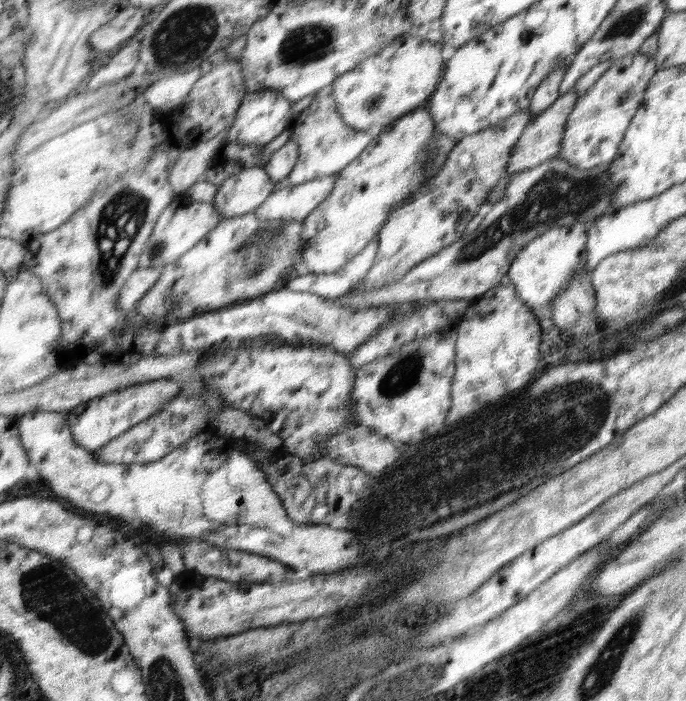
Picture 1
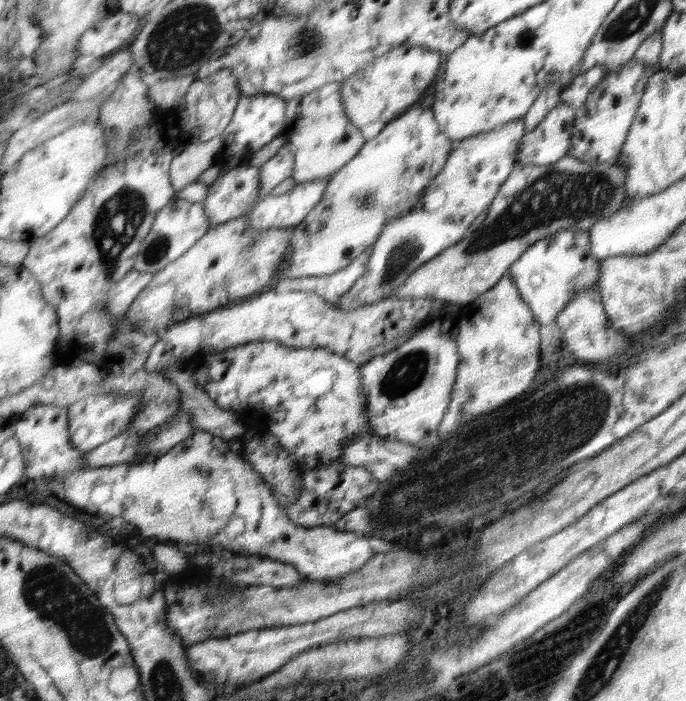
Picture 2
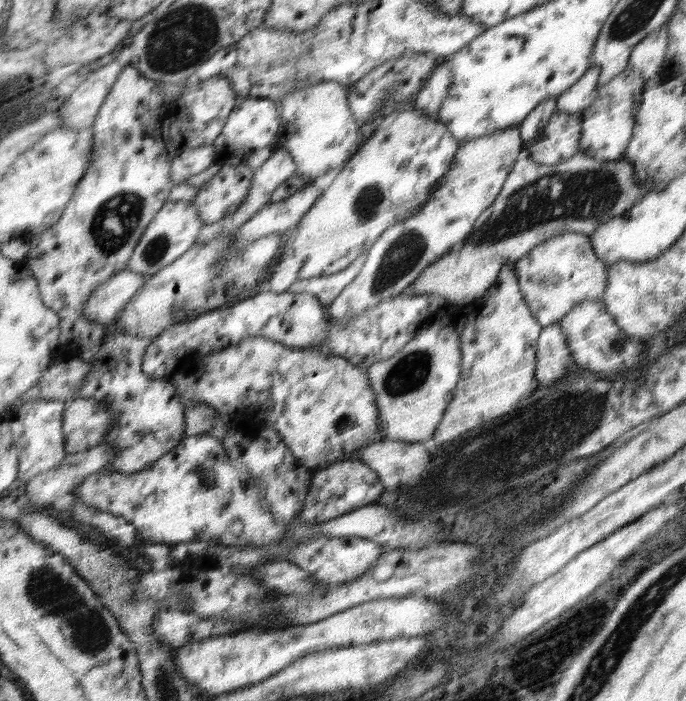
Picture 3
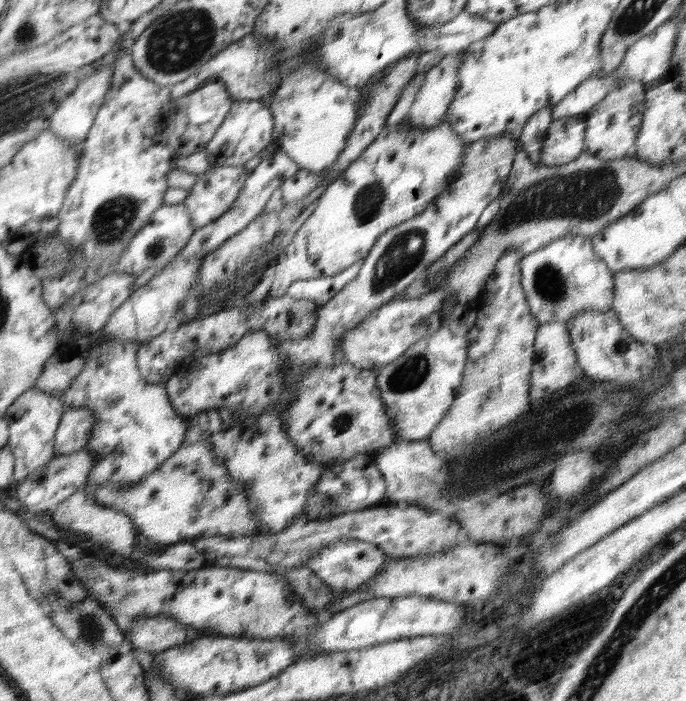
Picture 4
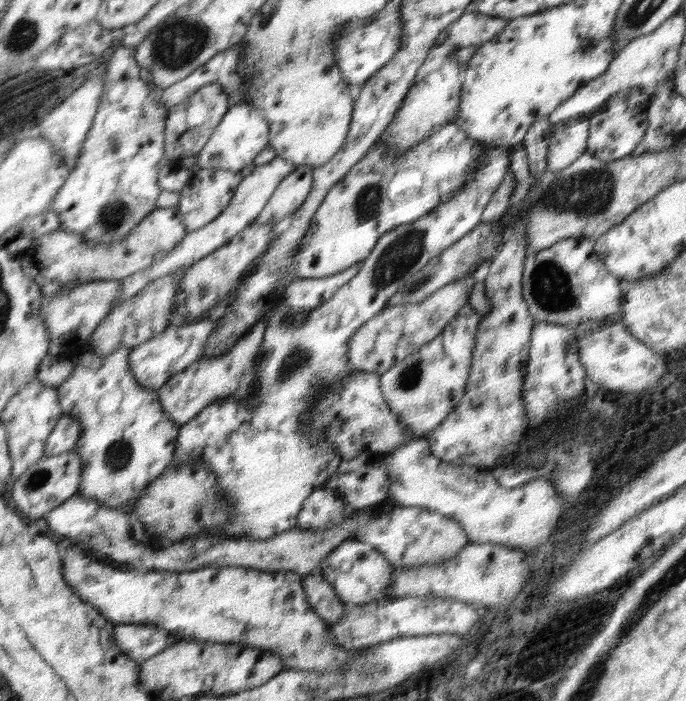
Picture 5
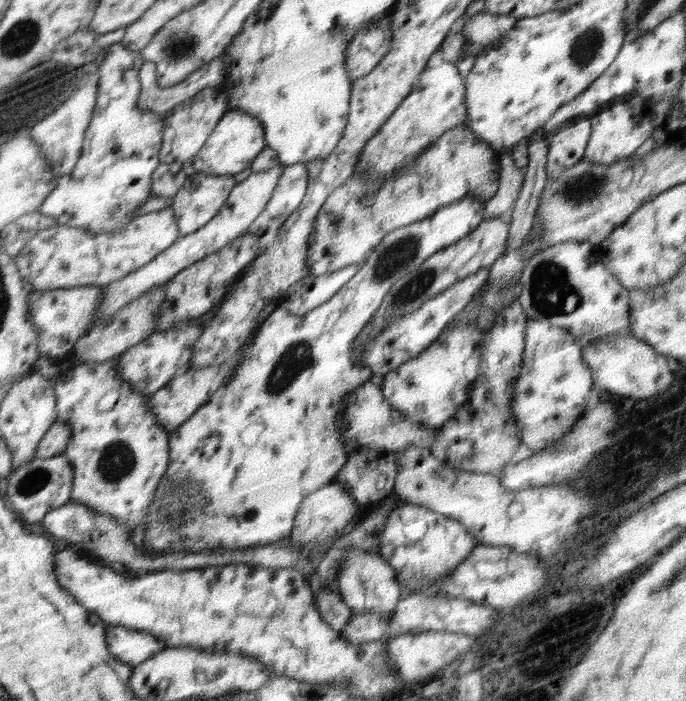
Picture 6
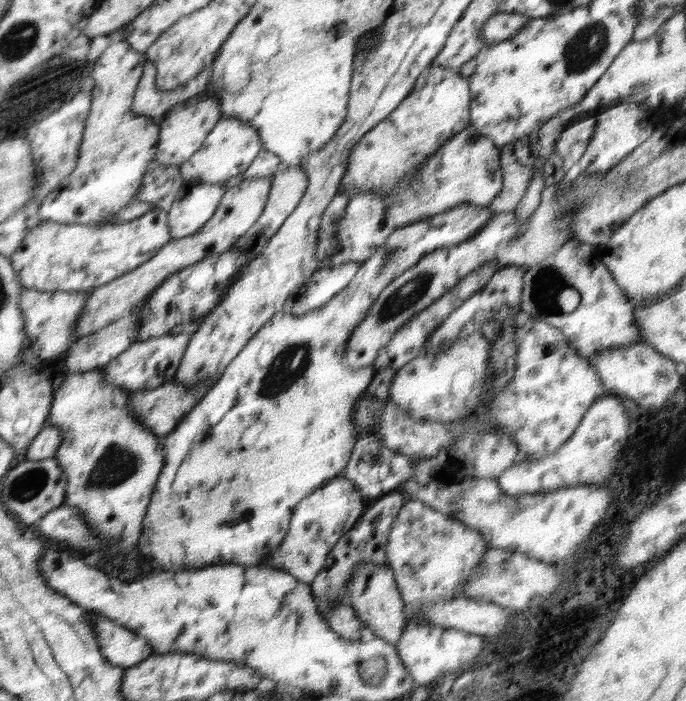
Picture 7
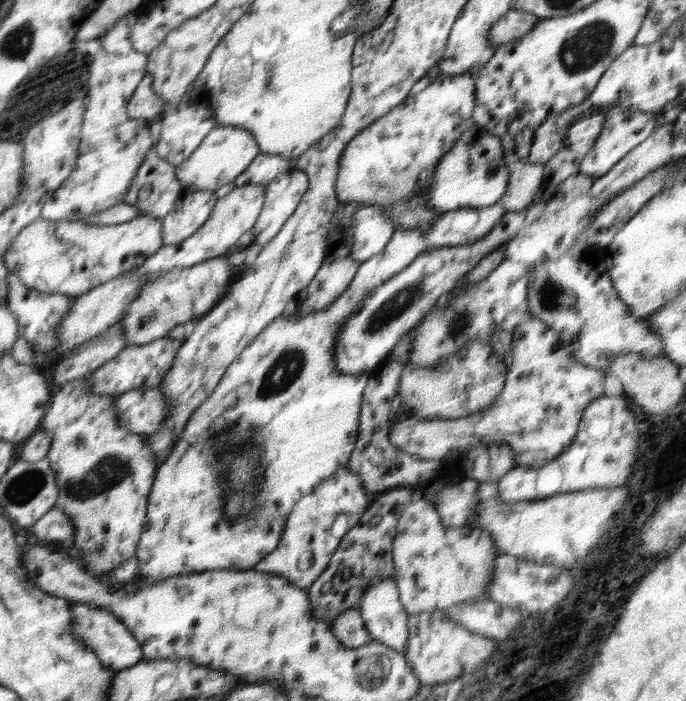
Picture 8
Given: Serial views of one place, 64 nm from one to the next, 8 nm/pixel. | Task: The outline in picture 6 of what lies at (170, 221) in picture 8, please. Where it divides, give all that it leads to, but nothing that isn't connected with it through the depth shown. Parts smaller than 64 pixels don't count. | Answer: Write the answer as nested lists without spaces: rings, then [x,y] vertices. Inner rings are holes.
[[[198,173],[194,180],[174,196],[171,204],[178,223],[180,236],[202,228],[224,206],[226,198],[237,186],[234,175]]]

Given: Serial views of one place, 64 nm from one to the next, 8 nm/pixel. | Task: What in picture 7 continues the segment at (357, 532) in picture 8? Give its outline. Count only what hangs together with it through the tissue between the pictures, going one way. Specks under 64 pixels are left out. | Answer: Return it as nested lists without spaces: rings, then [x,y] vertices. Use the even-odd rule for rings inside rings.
[[[394,490],[374,502],[374,505],[370,506],[367,512],[359,518],[358,524],[344,532],[342,540],[336,544],[335,548],[331,550],[330,556],[324,561],[324,568],[320,571],[319,576],[310,584],[313,597],[321,605],[323,619],[344,639],[360,640],[359,616],[346,602],[345,589],[348,581],[352,579],[351,570],[354,570],[358,563],[389,565],[388,558],[386,558],[386,543],[388,543],[390,525],[407,500],[400,490]]]

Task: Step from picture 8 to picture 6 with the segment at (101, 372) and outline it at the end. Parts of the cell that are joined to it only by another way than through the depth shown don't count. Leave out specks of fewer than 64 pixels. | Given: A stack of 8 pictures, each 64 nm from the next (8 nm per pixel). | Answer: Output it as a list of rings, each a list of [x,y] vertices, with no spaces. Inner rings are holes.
[[[187,326],[184,329],[170,328],[162,333],[154,333],[146,340],[131,346],[119,356],[118,372],[120,378],[130,382],[130,387],[144,394],[156,392],[176,375],[188,369],[188,362],[194,354],[194,342],[202,336],[204,326]]]

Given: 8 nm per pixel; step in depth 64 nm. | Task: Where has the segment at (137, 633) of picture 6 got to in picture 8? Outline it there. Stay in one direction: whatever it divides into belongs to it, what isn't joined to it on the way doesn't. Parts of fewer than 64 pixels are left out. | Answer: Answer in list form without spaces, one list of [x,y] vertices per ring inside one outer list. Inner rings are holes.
[[[72,600],[71,602],[73,602],[73,612],[75,612],[75,632],[77,632],[78,639],[82,639],[84,645],[94,649],[94,653],[99,655],[101,663],[107,670],[119,672],[121,669],[135,666],[144,660],[140,641],[131,635],[131,631],[121,624],[115,618],[116,616],[95,605],[84,605]]]

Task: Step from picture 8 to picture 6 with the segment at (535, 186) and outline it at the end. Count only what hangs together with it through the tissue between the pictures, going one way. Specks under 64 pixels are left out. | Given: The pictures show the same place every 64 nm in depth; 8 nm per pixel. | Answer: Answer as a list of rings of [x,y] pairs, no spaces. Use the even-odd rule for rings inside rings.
[[[500,150],[500,181],[496,193],[485,202],[483,212],[486,220],[509,214],[520,195],[525,172],[516,168],[510,150]]]

